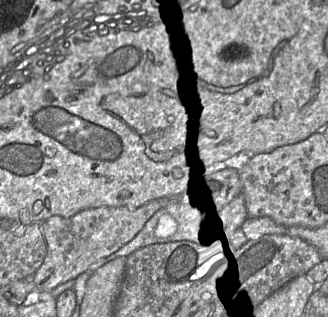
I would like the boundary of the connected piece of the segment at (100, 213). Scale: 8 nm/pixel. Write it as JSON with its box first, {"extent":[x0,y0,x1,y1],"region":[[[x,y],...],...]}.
{"extent":[33,197,177,295],"region":[[[163,197],[151,200],[135,209],[106,206],[83,210],[69,218],[61,216],[48,218],[41,223],[47,254],[33,275],[35,290],[39,294],[47,295],[58,285],[75,280],[93,263],[110,256],[131,241],[157,211],[175,200],[177,198]]]}

